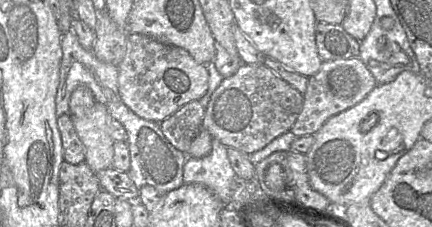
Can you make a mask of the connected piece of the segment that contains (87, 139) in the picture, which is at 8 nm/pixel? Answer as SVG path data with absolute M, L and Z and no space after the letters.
M95 102L94 106L82 116L71 117L76 132L85 147L85 162L95 173L110 168L113 161L114 140L110 135L110 123L114 120L104 104Z

